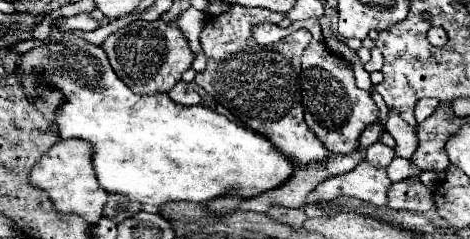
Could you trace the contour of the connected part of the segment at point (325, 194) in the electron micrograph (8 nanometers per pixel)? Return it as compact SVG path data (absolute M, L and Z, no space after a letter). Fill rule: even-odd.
M361 162L351 172L327 178L321 184L317 184L307 196L305 204L327 204L335 200L339 194L343 194L371 202L373 206L385 206L389 184L391 180L387 178L385 168L377 168L369 162Z

